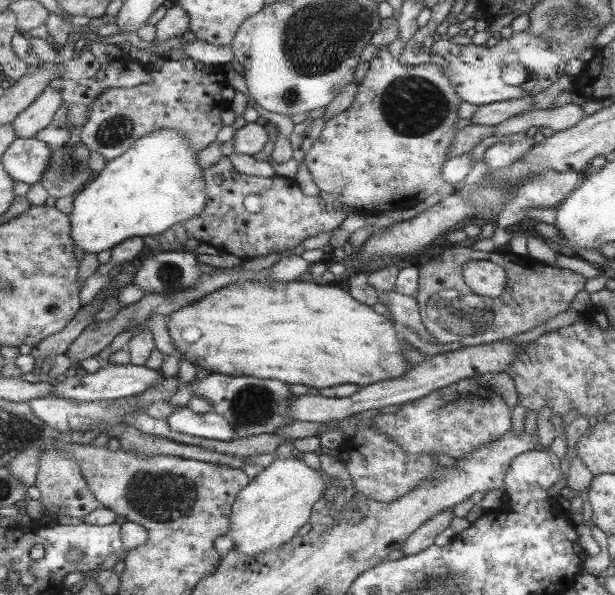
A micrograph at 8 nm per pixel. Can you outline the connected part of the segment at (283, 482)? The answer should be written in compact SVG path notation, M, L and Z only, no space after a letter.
M296 453L288 459L278 458L269 467L260 469L256 478L238 493L237 503L234 504L228 533L233 540L232 549L253 557L265 549L287 544L297 535L297 529L309 521L314 505L322 499L326 488L323 473L307 467Z

